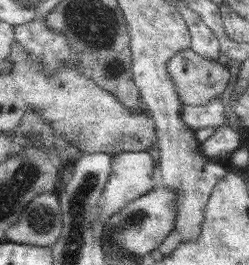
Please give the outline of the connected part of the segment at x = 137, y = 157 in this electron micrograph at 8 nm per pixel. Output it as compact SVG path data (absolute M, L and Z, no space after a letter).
M147 151L123 152L111 156L111 174L104 188L104 204L97 218L107 220L121 211L129 202L162 185L162 176L157 163Z

